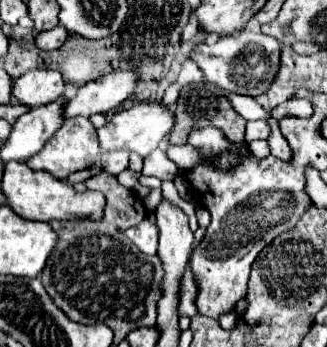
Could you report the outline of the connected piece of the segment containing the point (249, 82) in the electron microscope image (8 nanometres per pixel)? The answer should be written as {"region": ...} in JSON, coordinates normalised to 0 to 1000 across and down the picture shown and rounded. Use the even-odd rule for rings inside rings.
{"region":[[[737,86],[719,104],[670,110],[651,133],[602,127],[584,150],[584,167],[609,184],[627,225],[670,254],[719,271],[792,277],[823,254],[853,202],[853,121],[798,92]]]}

